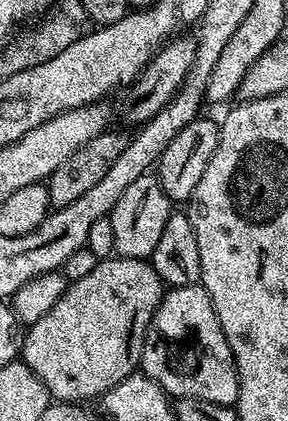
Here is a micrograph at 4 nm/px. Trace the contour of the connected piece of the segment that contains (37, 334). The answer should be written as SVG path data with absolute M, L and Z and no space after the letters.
M119 255L97 260L94 271L90 271L90 275L85 275L82 279L71 282L67 291L62 295L62 299L58 299L58 303L54 303L54 307L50 307L50 311L46 311L46 315L42 315L42 319L38 319L38 323L27 326L22 337L22 360L25 365L32 368L34 375L38 375L38 379L42 379L42 383L46 383L49 394L57 402L85 403L84 401L90 400L91 397L101 398L115 385L122 383L122 379L126 379L131 373L137 372L140 356L144 350L144 336L148 334L152 317L156 314L156 309L159 307L165 292L166 286L161 281L158 271L154 271L154 267L147 260L139 257L121 257Z

